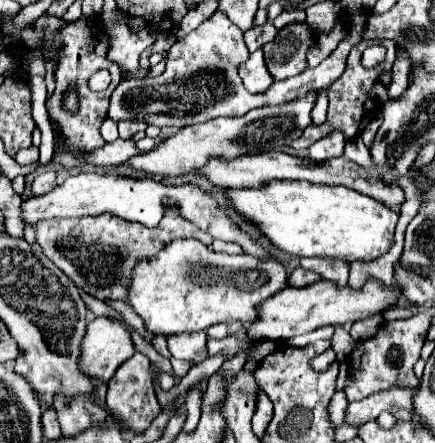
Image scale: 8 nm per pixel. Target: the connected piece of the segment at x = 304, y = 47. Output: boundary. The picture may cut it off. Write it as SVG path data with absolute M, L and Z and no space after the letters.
M290 24L282 28L270 44L264 44L264 60L274 80L286 80L308 68L306 52L312 44L312 30L306 24Z

